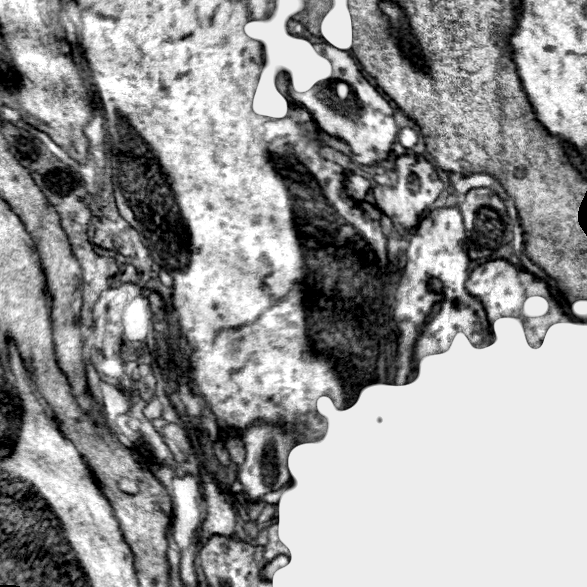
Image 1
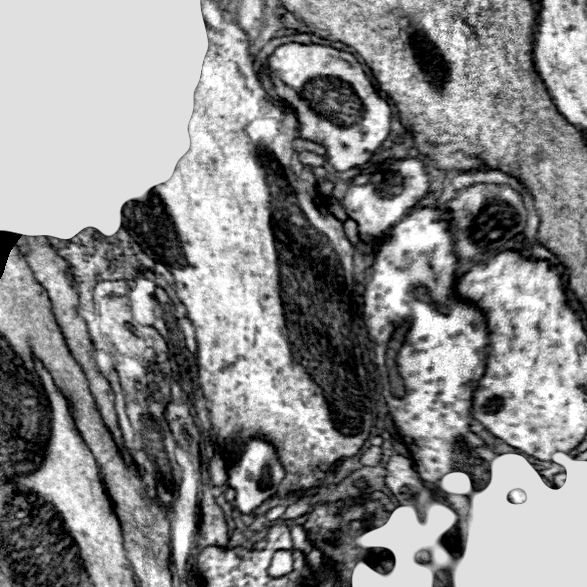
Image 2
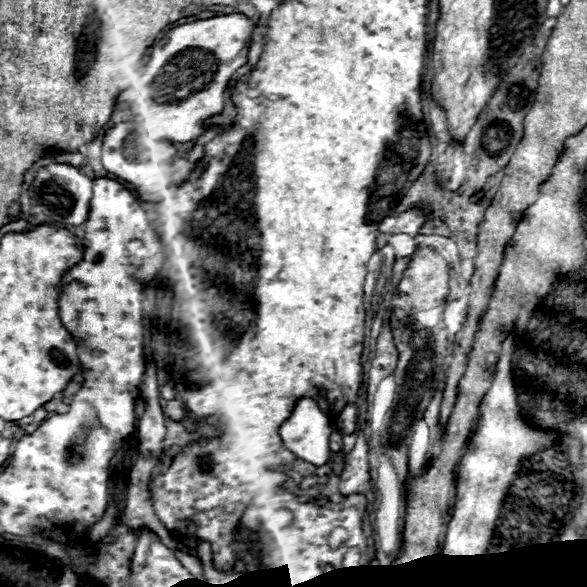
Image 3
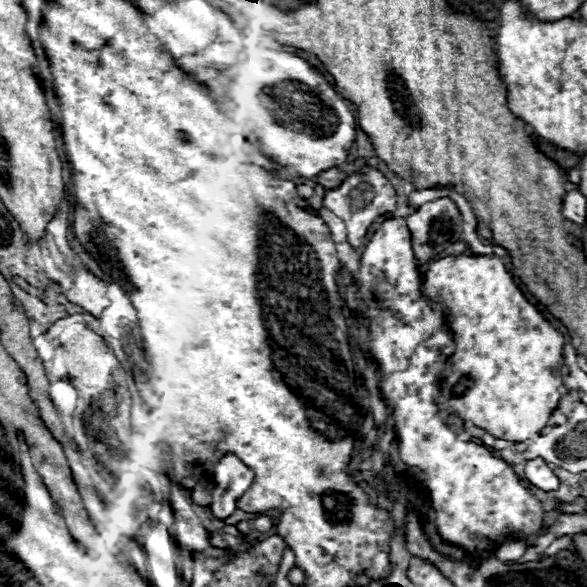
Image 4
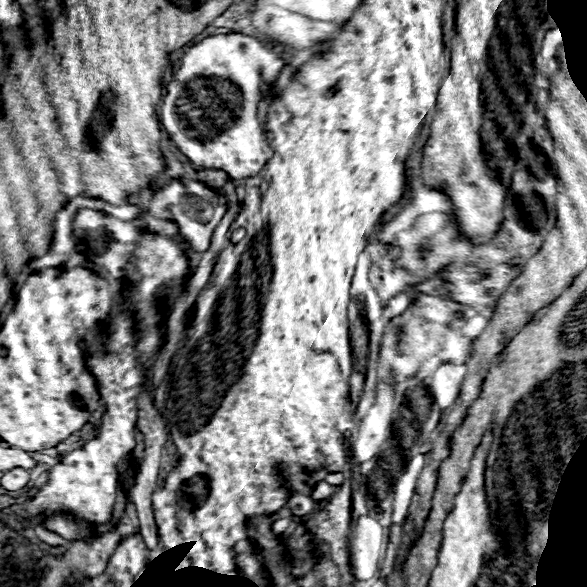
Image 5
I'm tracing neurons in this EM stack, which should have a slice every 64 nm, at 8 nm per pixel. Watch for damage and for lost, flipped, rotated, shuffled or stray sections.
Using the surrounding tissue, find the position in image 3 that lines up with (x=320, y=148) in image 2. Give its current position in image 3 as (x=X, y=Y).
(x=197, y=117)

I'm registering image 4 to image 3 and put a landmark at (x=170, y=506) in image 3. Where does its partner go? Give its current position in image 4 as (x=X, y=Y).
(x=375, y=546)

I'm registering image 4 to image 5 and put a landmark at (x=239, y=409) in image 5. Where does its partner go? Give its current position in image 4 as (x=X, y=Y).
(x=285, y=428)

